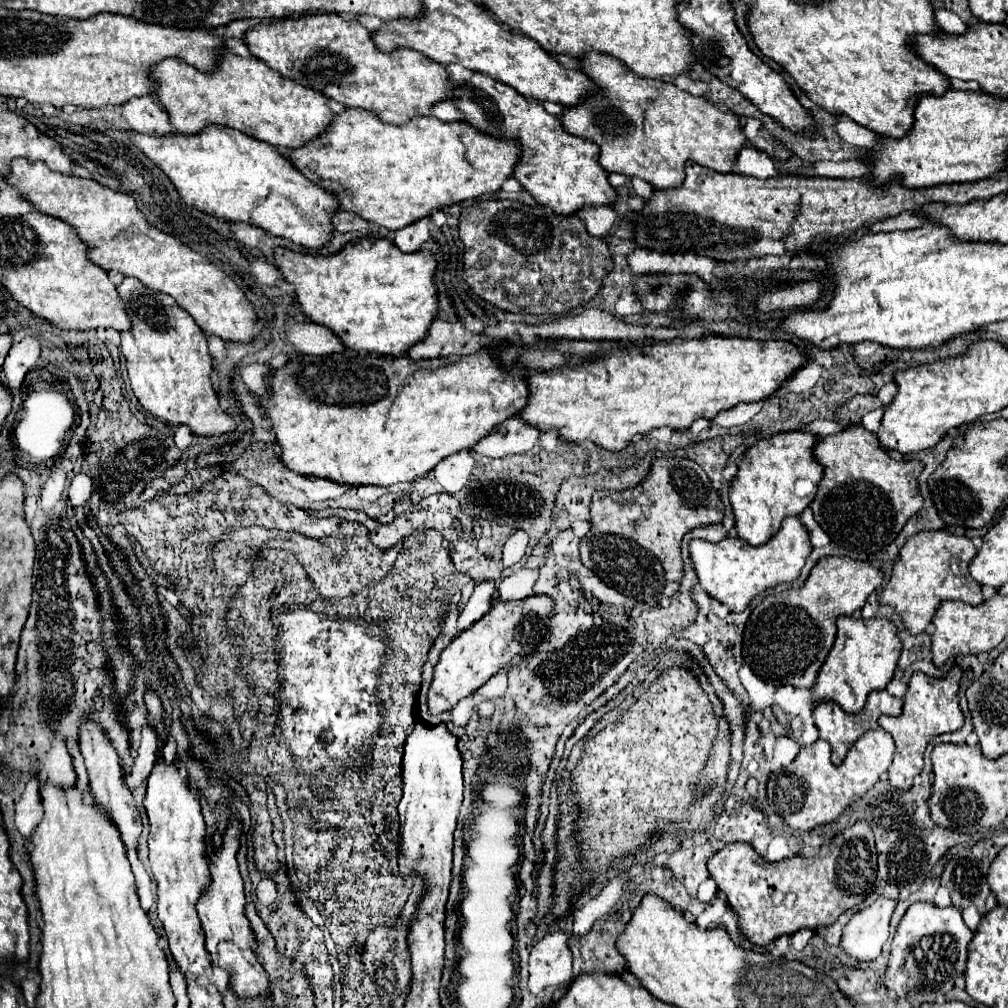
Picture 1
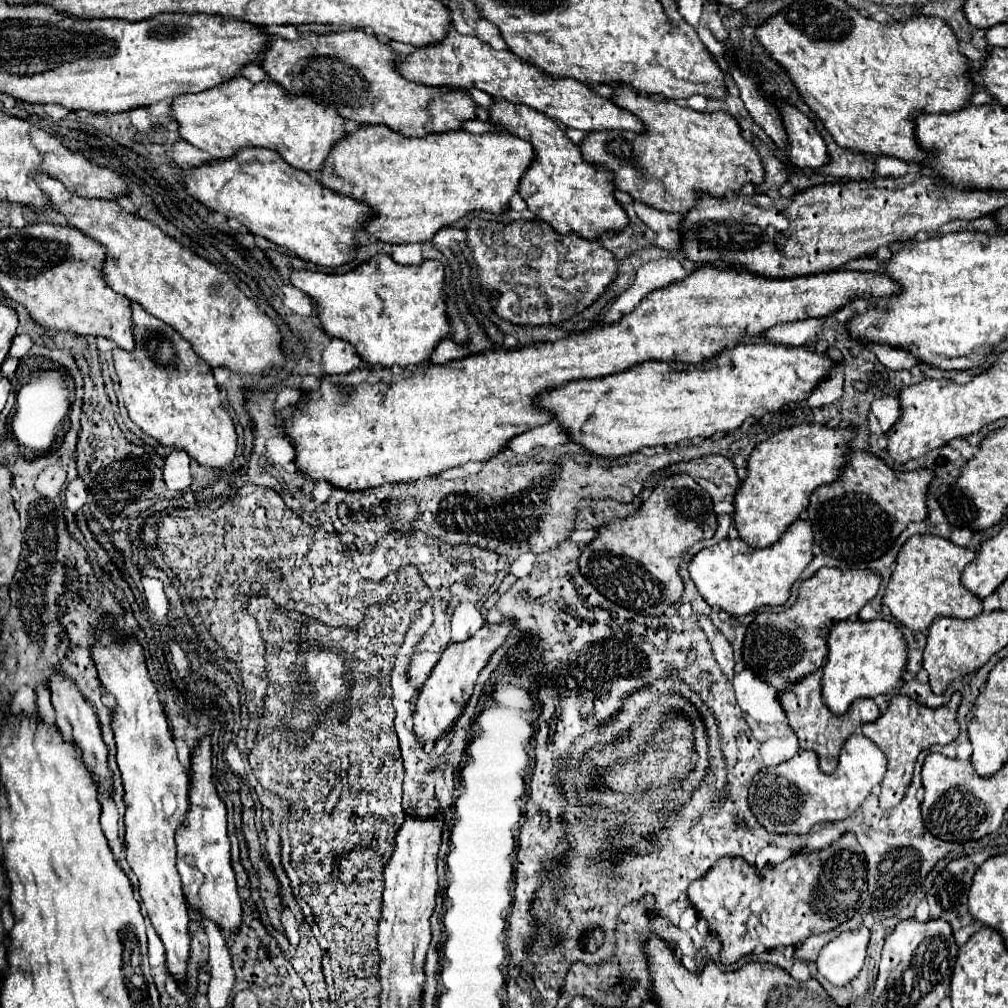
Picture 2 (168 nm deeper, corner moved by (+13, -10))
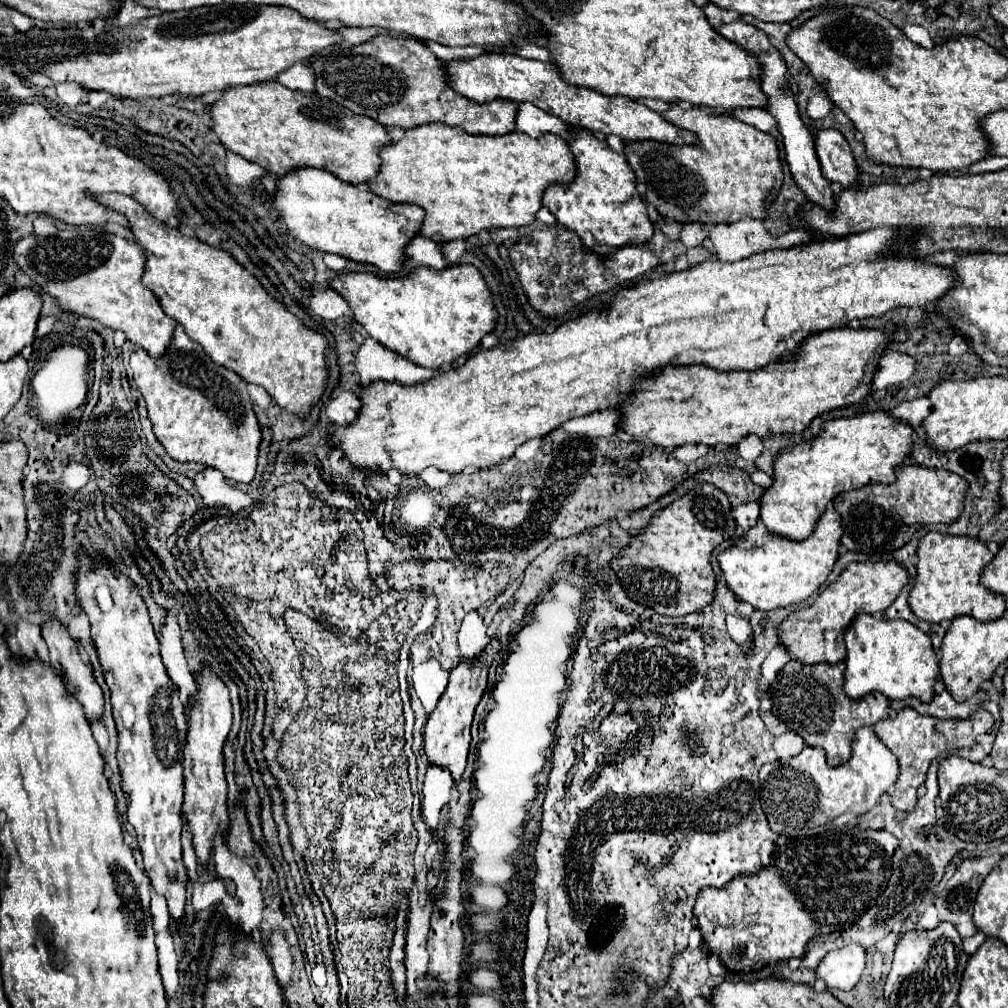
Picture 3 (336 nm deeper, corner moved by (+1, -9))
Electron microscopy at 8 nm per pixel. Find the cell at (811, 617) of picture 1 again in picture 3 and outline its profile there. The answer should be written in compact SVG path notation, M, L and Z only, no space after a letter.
M867 561L867 563L849 563L837 581L833 581L813 605L803 607L791 613L779 625L779 643L785 645L791 659L801 661L803 665L813 663L839 663L845 659L845 643L843 635L851 621L859 613L883 613L899 595L903 585L907 583L907 571L895 561Z

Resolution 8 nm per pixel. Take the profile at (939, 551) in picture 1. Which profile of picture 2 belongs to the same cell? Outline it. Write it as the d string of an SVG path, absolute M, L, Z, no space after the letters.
M915 534L911 536L897 556L897 566L889 580L883 604L891 610L893 618L905 624L911 630L925 630L937 616L953 618L975 618L983 612L981 598L971 594L961 584L961 570L975 558L975 552L969 548L955 546L951 540Z

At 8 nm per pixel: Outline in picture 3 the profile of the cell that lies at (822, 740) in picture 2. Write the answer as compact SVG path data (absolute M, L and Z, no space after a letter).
M789 661L783 671L777 675L775 683L771 685L771 699L775 703L773 707L773 713L795 733L799 733L805 743L809 747L821 747L825 753L827 753L827 763L831 767L839 767L843 763L849 761L851 757L851 741L853 741L853 735L859 727L863 725L875 725L877 721L881 719L887 719L889 713L889 699L881 693L871 693L859 701L851 701L845 693L843 693L843 661L841 663L835 663L835 665L827 665L827 663L821 663L821 665L801 665L799 661Z

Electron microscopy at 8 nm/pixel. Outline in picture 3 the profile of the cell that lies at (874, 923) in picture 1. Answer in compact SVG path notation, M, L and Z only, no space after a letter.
M849 943L837 951L823 957L817 967L817 977L821 977L829 989L851 991L865 969L867 951L859 943Z

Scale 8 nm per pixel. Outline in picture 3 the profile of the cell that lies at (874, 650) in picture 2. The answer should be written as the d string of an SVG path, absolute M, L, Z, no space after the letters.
M859 615L845 633L845 685L843 691L859 701L873 691L883 693L887 699L907 699L911 695L921 701L933 699L933 683L939 675L939 661L931 647L931 639L913 623L903 619L877 619L873 615Z

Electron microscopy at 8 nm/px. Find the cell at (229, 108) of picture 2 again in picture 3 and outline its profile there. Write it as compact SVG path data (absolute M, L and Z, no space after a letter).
M265 81L231 87L211 105L213 133L229 151L253 161L273 175L285 175L297 167L317 167L347 183L367 183L379 171L379 149L391 143L387 129L377 121L335 107L329 99Z

